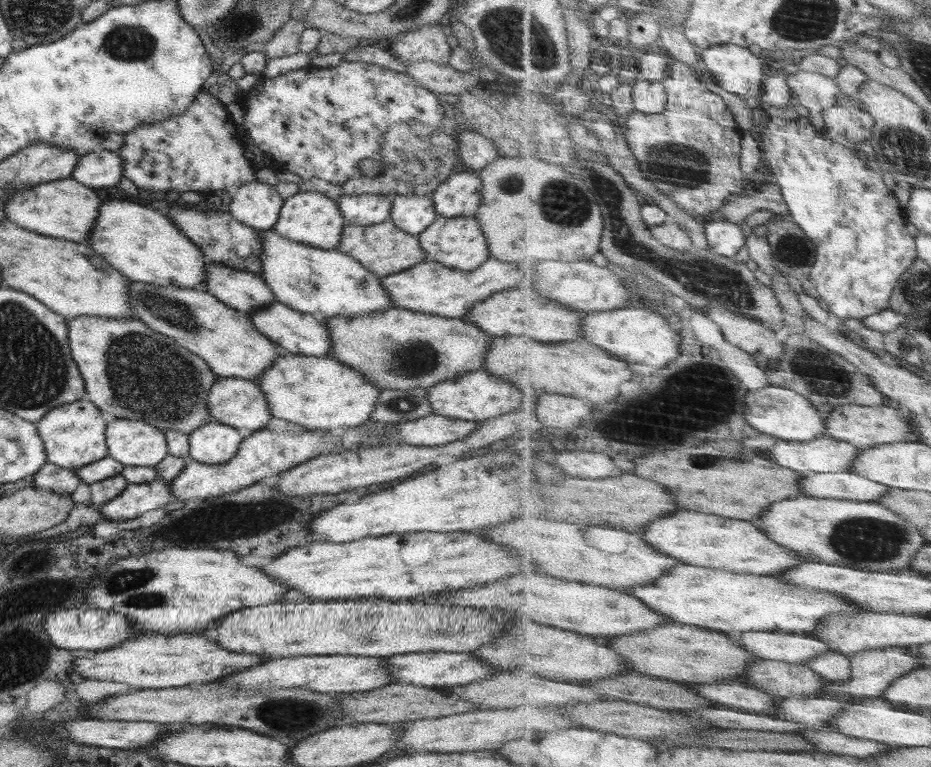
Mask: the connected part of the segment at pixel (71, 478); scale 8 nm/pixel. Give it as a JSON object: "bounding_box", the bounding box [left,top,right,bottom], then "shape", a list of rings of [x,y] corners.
{"bounding_box":[33,462,80,493],"shape":[[[46,462],[40,470],[33,476],[33,486],[39,489],[46,489],[56,493],[70,493],[80,484],[73,469],[67,469],[62,466],[55,466]]]}

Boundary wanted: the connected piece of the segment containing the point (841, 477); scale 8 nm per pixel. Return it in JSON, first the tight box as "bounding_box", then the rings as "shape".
{"bounding_box":[801,471,893,501],"shape":[[[854,471],[842,473],[809,473],[801,481],[804,494],[820,498],[837,498],[857,501],[878,501],[890,494],[893,488],[882,482],[860,476]]]}

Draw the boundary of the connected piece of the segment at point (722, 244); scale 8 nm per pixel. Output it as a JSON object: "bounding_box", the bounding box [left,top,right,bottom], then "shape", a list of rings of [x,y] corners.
{"bounding_box":[705,217,749,257],"shape":[[[719,217],[710,218],[705,223],[709,242],[718,254],[733,257],[747,246],[749,232],[743,225]]]}

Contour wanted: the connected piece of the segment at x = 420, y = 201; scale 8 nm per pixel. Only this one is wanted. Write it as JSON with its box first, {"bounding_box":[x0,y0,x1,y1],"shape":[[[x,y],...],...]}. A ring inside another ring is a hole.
{"bounding_box":[390,195,435,235],"shape":[[[397,195],[391,197],[390,219],[400,230],[419,235],[435,220],[434,202],[425,195]]]}

